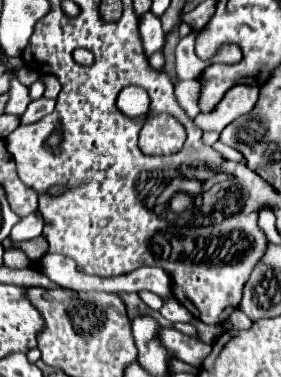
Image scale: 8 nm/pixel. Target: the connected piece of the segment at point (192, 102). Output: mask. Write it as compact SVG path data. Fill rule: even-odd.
M189 80L189 82L179 82L175 86L175 96L181 104L181 108L195 118L199 114L199 82L197 80Z

